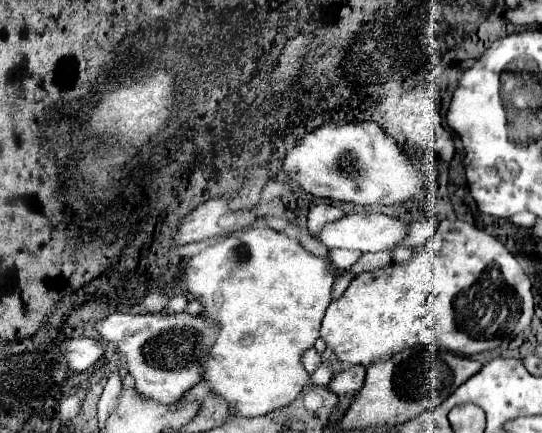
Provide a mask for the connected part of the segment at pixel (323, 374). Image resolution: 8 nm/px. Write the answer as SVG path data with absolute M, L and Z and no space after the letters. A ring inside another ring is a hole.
M319 364L317 370L315 370L313 376L311 376L311 382L313 382L313 384L319 384L319 386L327 386L327 384L331 382L331 378L333 378L331 366L329 366L329 364Z

